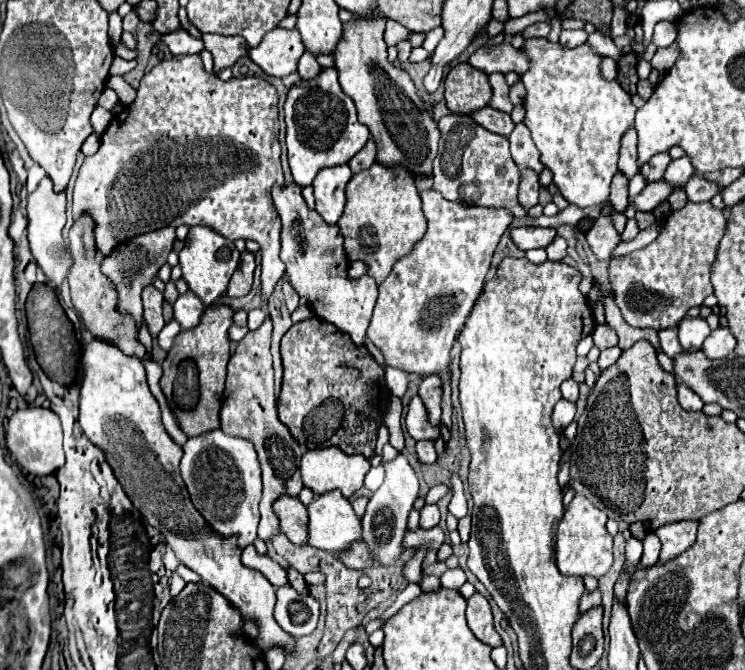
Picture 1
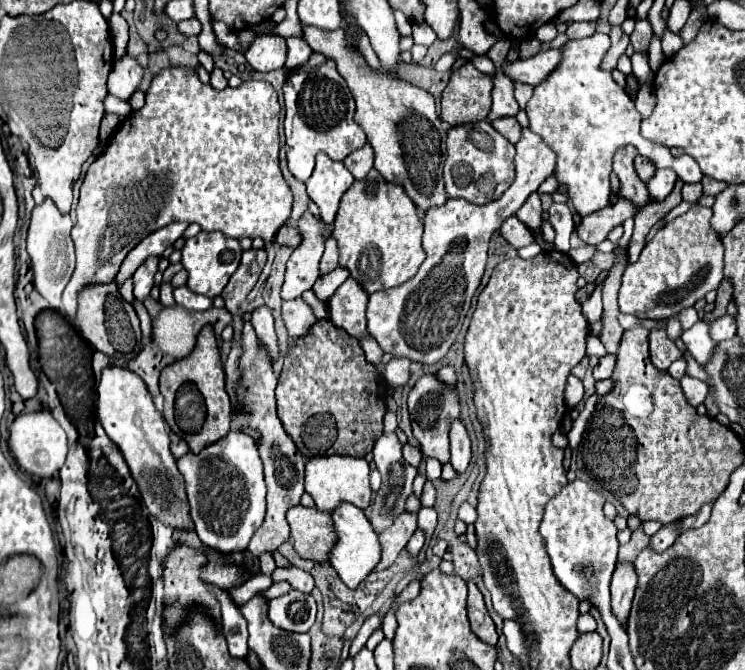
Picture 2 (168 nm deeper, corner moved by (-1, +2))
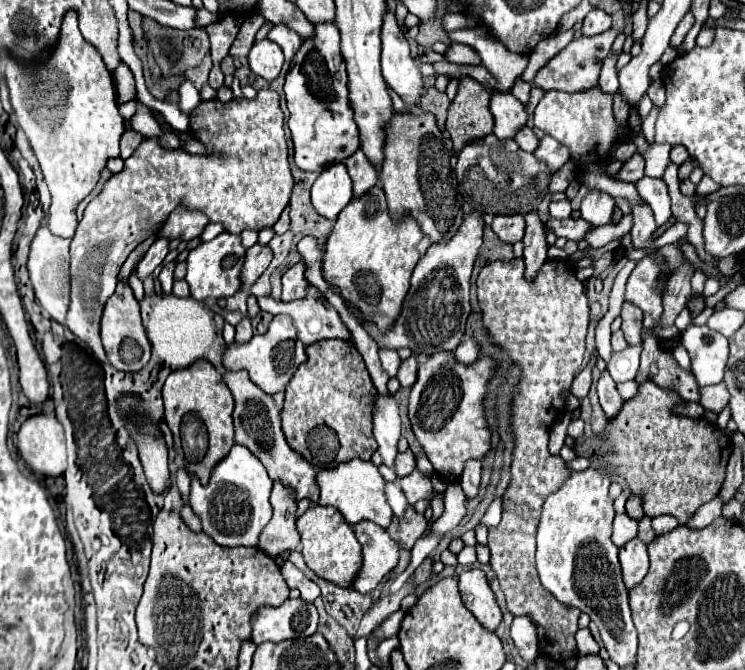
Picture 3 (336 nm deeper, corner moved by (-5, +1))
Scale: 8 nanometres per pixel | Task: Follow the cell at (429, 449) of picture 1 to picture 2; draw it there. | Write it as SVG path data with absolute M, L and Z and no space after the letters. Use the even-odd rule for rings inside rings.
M404 445L404 447L402 447L402 455L404 455L404 461L410 463L412 467L418 467L420 461L422 461L422 453L420 453L420 449L410 447L410 445Z

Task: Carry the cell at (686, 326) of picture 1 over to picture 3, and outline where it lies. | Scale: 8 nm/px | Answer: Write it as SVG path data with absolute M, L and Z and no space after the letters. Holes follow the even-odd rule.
M692 324L682 332L680 342L690 354L692 374L698 386L722 382L728 360L728 340L720 332L714 332L708 326Z

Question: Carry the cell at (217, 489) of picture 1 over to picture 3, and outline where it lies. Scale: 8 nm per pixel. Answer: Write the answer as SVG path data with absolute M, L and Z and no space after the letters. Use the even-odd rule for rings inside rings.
M234 444L232 450L214 466L210 482L206 486L200 484L196 476L192 476L190 498L194 514L202 520L202 530L220 546L256 546L262 528L272 518L270 506L270 490L272 480L264 464L242 444Z

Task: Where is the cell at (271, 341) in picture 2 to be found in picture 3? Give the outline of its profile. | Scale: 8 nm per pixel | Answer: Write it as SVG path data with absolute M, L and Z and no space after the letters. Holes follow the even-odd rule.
M280 314L280 316L272 318L266 334L252 336L252 340L248 344L240 346L240 358L222 356L222 362L224 362L226 370L242 370L242 368L248 370L250 380L256 386L260 386L268 394L276 394L286 388L288 380L296 372L296 366L300 366L300 362L304 362L304 358L306 358L304 344L296 338L296 328L292 326L292 322L288 322L288 318L284 318Z

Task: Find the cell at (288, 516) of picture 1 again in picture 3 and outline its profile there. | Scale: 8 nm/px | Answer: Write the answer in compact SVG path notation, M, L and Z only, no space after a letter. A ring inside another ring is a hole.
M314 504L296 520L296 526L302 536L302 556L306 566L324 580L336 582L338 586L350 586L356 570L360 570L360 544L352 534L352 526L338 510Z

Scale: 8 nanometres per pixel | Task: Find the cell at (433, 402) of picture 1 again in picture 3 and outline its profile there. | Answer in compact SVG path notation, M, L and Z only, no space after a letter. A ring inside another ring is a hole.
M470 338L462 340L460 346L454 350L454 358L456 358L458 364L464 364L464 366L476 362L476 358L478 358L478 344L474 340L470 340Z

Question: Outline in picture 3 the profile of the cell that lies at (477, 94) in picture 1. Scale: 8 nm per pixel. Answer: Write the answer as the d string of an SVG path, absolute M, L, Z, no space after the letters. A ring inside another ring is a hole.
M464 76L460 78L458 94L448 108L446 130L454 142L454 150L462 150L466 142L490 134L494 118L490 112L490 88L478 80Z

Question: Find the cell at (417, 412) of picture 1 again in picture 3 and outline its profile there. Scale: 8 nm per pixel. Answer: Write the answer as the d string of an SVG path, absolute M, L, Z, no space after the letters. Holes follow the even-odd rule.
M436 352L428 356L428 360L418 368L418 380L410 390L410 422L412 430L424 448L428 460L434 466L434 472L448 482L456 482L460 478L460 470L468 458L482 458L490 450L490 432L484 422L482 400L486 394L486 382L492 376L492 360L482 358L470 366L456 364L452 352Z

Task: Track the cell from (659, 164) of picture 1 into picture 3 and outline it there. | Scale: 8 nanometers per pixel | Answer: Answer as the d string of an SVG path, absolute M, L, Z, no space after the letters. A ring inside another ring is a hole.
M636 152L628 162L624 162L622 170L616 174L616 180L638 182L644 176L644 158Z

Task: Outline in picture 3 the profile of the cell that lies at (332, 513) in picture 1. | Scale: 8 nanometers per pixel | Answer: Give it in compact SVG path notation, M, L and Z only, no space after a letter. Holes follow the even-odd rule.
M368 520L354 524L354 534L362 546L362 566L352 580L352 588L360 594L368 594L396 568L398 544L382 526Z

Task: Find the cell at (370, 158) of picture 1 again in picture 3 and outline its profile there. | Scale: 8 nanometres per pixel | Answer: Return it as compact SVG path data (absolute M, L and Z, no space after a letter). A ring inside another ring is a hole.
M358 150L350 158L346 158L344 160L344 166L348 168L348 174L350 174L352 182L354 182L354 196L364 194L378 180L376 168L372 168L372 162L366 158L366 154L362 150Z

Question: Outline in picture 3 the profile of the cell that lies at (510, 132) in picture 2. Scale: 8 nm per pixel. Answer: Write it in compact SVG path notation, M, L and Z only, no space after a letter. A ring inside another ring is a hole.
M524 126L520 132L516 132L514 140L516 140L518 146L520 146L522 150L526 150L526 152L534 152L536 146L538 146L538 138L534 136L534 132L532 132L528 126Z

